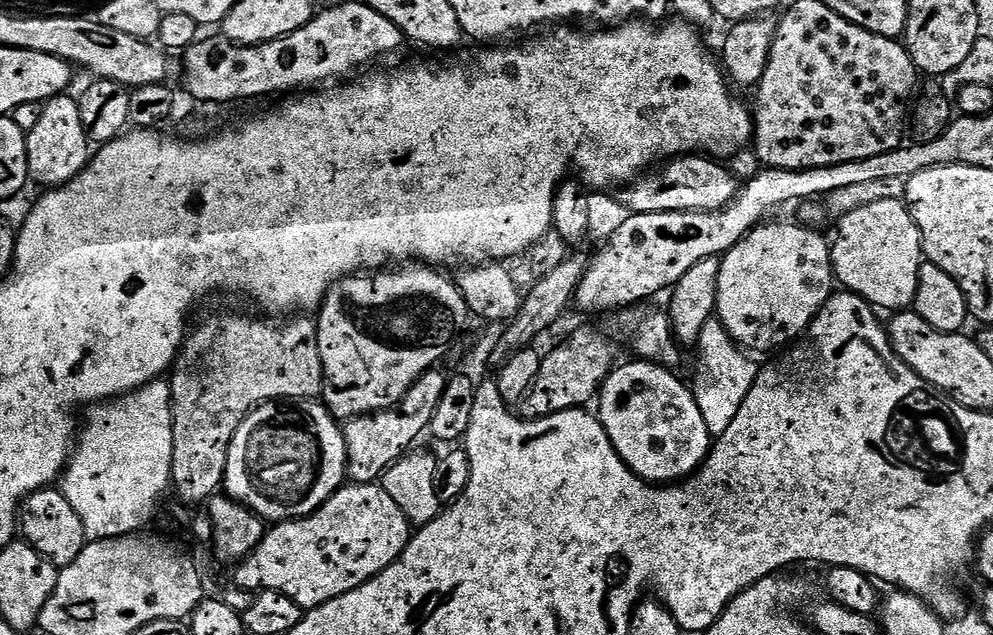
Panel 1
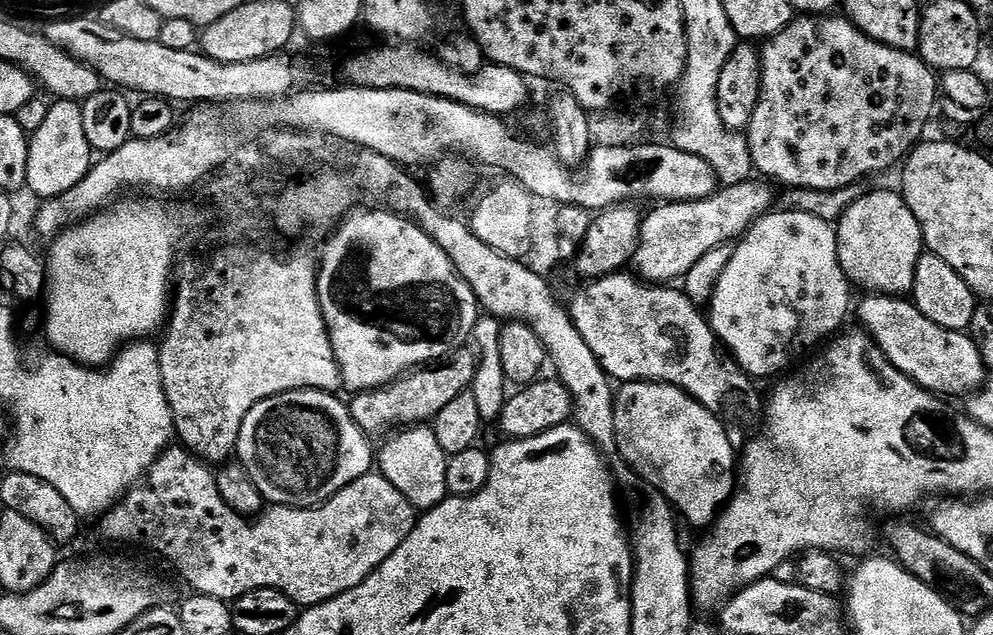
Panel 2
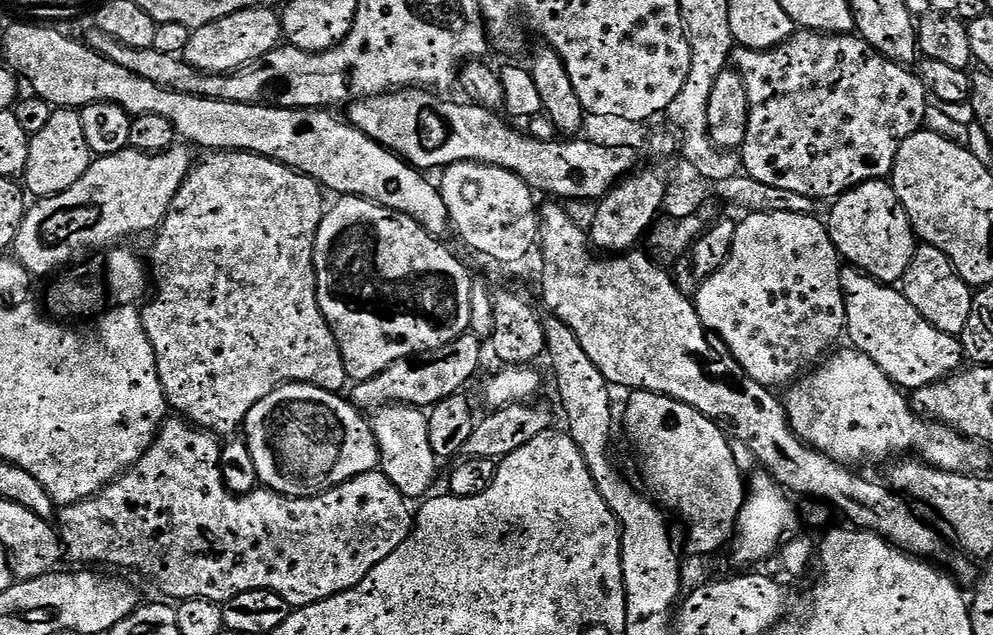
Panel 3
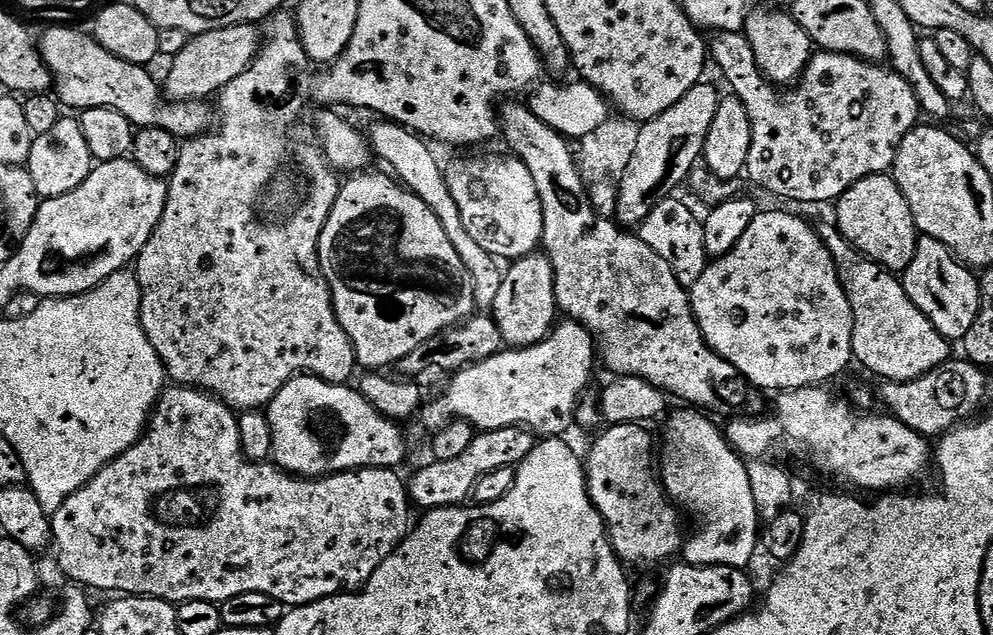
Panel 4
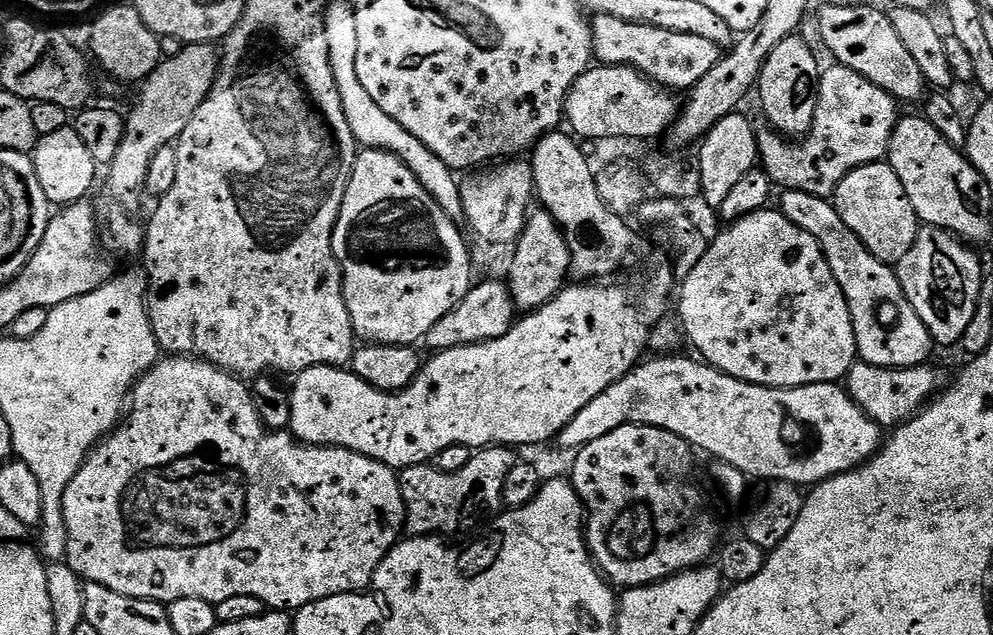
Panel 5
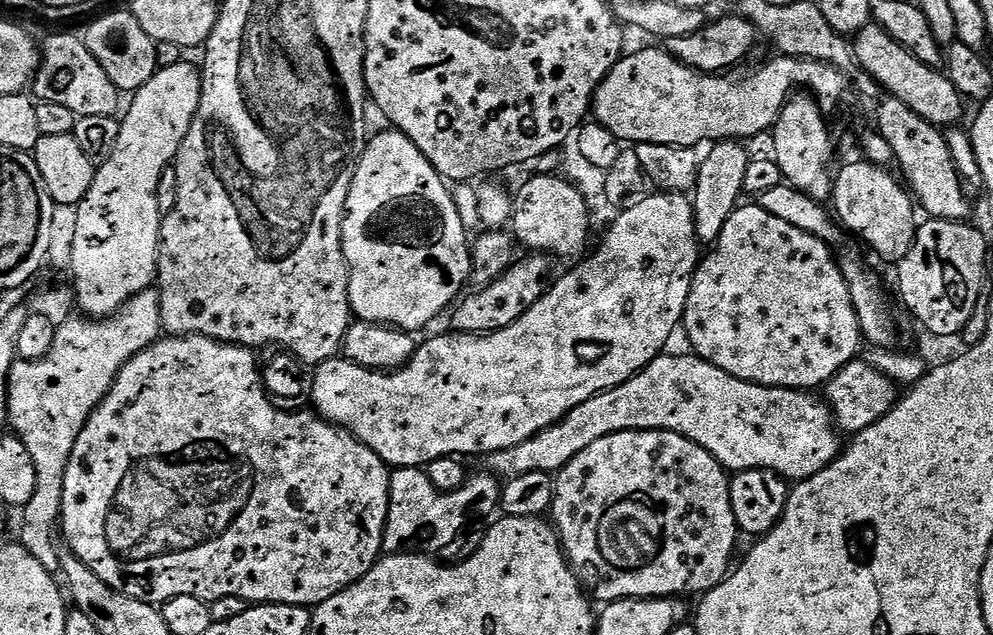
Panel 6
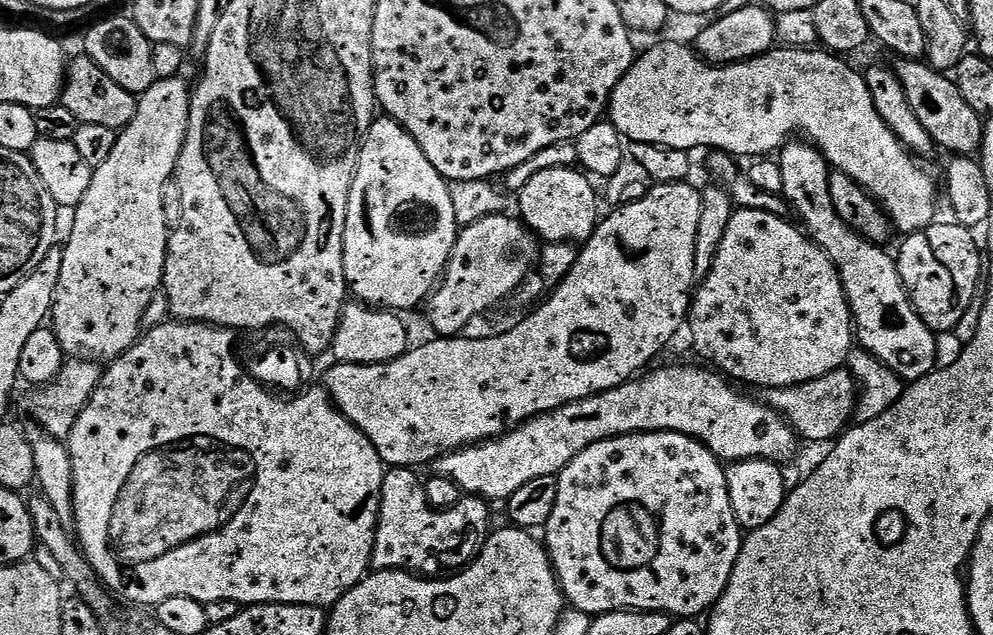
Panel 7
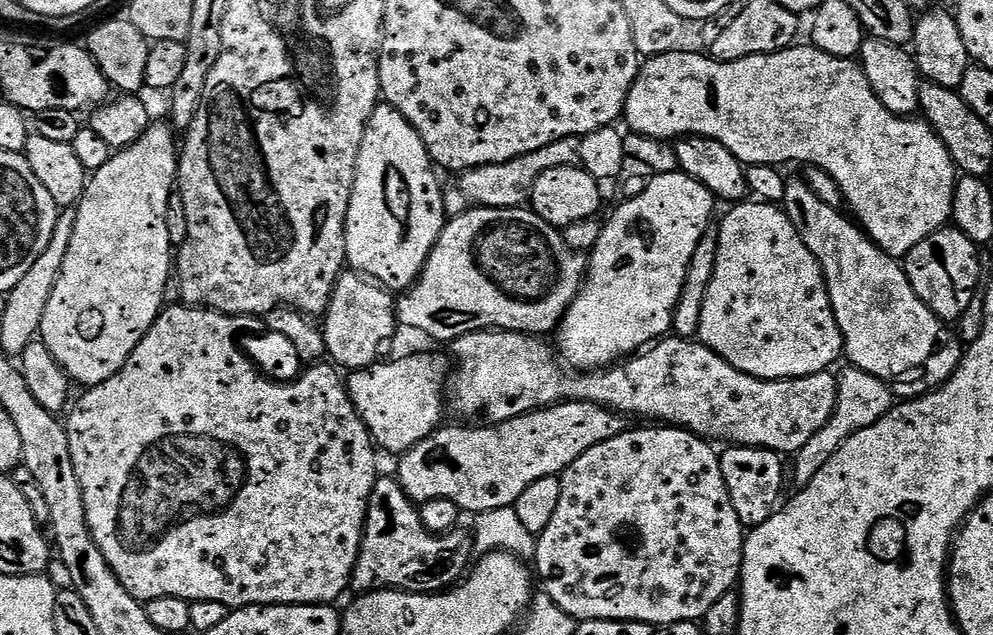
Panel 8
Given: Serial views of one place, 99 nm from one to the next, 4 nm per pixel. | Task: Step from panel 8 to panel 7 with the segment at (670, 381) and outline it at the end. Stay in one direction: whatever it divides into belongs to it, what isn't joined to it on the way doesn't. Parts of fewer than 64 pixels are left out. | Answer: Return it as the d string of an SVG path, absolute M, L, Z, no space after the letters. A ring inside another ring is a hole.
M847 367L835 368L822 378L793 388L771 389L766 396L767 403L782 413L799 437L827 442L835 441L853 423L857 399L858 383Z

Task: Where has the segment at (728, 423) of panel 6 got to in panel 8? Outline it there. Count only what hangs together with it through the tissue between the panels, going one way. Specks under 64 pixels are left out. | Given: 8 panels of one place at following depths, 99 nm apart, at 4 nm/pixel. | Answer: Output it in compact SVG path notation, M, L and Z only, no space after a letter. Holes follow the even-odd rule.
M570 402L556 404L553 408L539 408L524 416L515 416L501 424L476 426L480 428L447 428L427 436L418 446L399 457L400 487L417 505L431 500L452 500L465 513L484 513L499 508L510 508L532 483L547 476L559 477L565 468L571 466L582 454L586 454L595 444L617 435L621 431L617 413L602 404Z

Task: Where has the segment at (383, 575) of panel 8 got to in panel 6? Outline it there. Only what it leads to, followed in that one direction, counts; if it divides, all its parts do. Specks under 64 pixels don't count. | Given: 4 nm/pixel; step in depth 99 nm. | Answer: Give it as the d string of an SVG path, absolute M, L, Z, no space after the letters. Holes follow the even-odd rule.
M424 468L395 469L388 481L388 521L384 527L383 551L388 554L423 554L436 558L439 557L439 552L454 547L460 532L466 531L475 520L484 520L492 515L495 517L500 496L502 500L502 484L491 474L483 475L473 475L462 487L453 492L440 492L432 485Z

